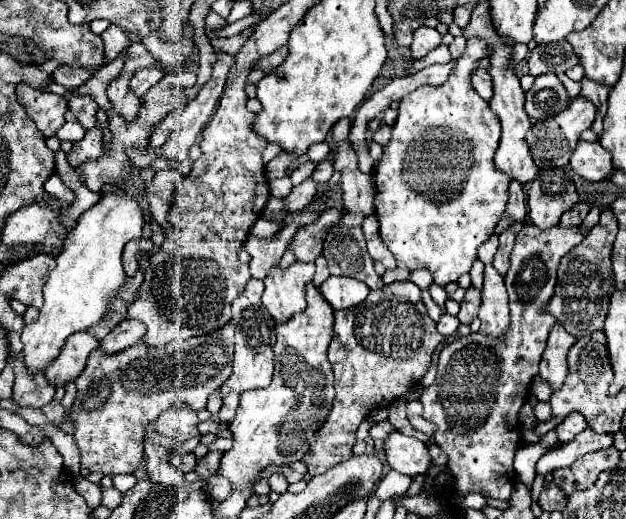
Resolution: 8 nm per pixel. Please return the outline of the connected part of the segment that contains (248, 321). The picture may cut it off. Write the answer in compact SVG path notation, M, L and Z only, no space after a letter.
M248 280L244 292L232 302L232 320L236 324L236 350L234 350L234 360L232 360L232 376L224 382L220 388L220 398L228 396L230 392L246 392L246 390L256 390L256 388L266 388L272 380L272 348L276 344L276 334L274 334L274 320L268 316L268 310L260 302L260 296L264 292L264 282L262 280Z

